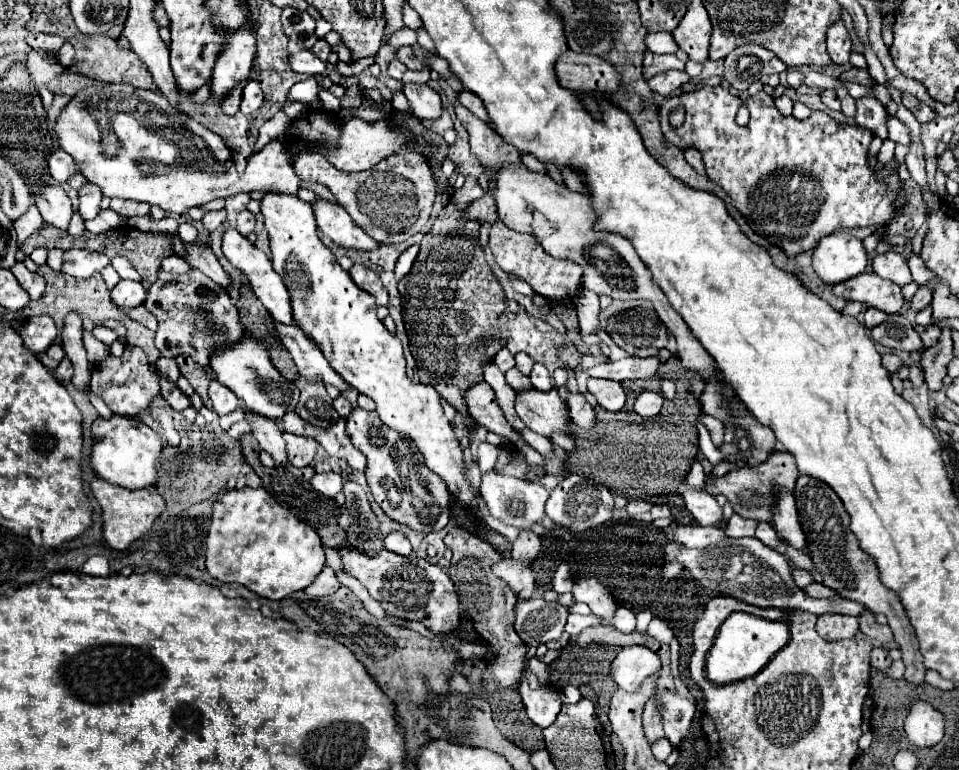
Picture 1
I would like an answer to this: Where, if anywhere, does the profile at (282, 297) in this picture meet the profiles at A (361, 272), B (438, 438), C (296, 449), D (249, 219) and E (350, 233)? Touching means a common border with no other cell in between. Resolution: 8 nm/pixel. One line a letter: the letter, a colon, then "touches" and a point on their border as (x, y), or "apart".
A: apart
B: touches (287, 289)
C: apart
D: touches (240, 232)
E: apart

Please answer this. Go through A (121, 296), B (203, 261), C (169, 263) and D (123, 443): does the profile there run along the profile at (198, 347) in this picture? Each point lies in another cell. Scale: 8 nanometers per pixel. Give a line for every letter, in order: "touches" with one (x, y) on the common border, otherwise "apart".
A: touches (145, 297)
B: touches (210, 278)
C: touches (174, 273)
D: apart

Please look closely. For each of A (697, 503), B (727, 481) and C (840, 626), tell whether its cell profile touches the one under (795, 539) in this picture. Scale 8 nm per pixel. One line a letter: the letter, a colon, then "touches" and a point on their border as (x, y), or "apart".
A: apart
B: touches (776, 500)
C: apart

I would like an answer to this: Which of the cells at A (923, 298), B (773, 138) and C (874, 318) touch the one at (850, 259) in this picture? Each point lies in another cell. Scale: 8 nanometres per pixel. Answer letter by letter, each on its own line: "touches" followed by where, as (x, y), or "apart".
A: apart
B: touches (829, 234)
C: apart

